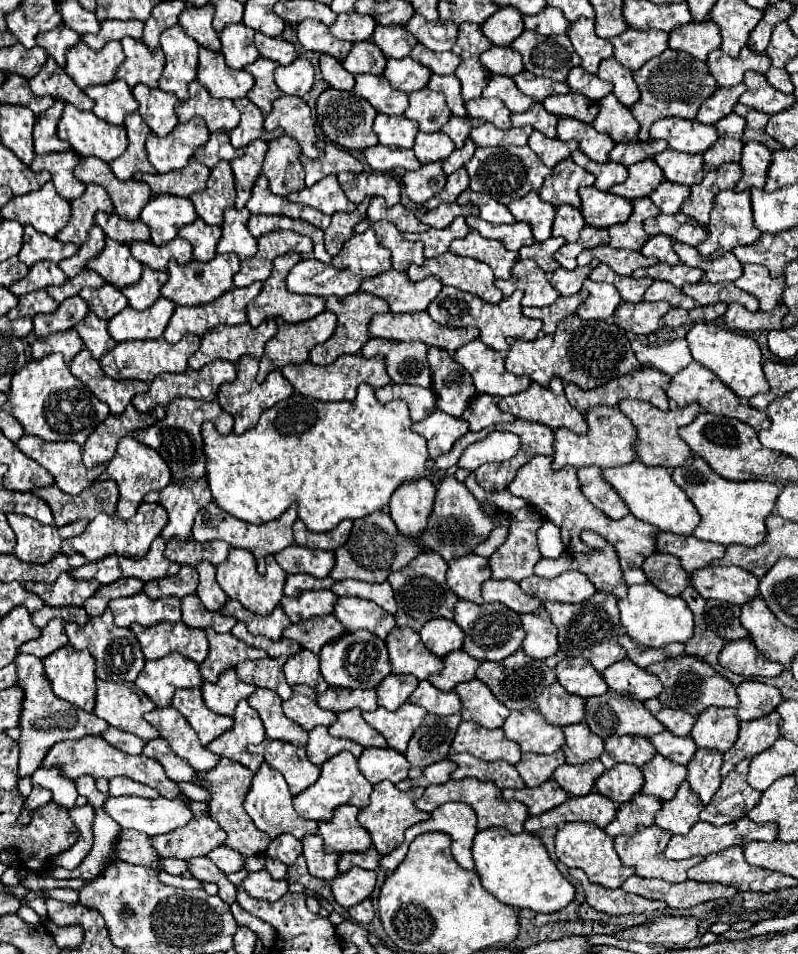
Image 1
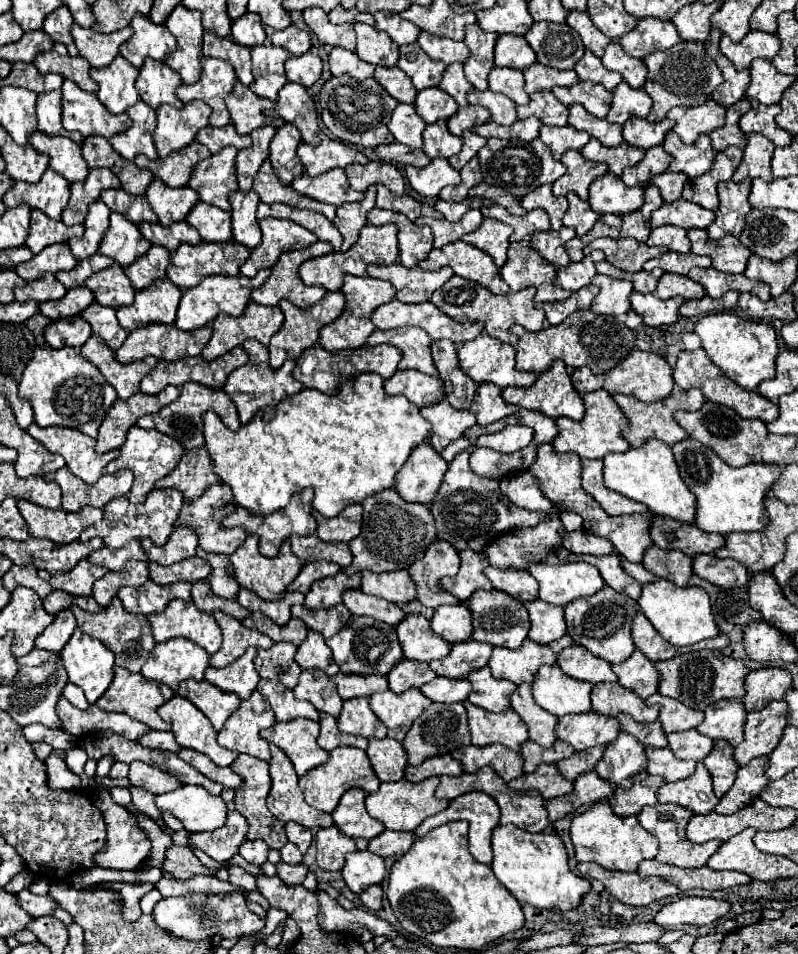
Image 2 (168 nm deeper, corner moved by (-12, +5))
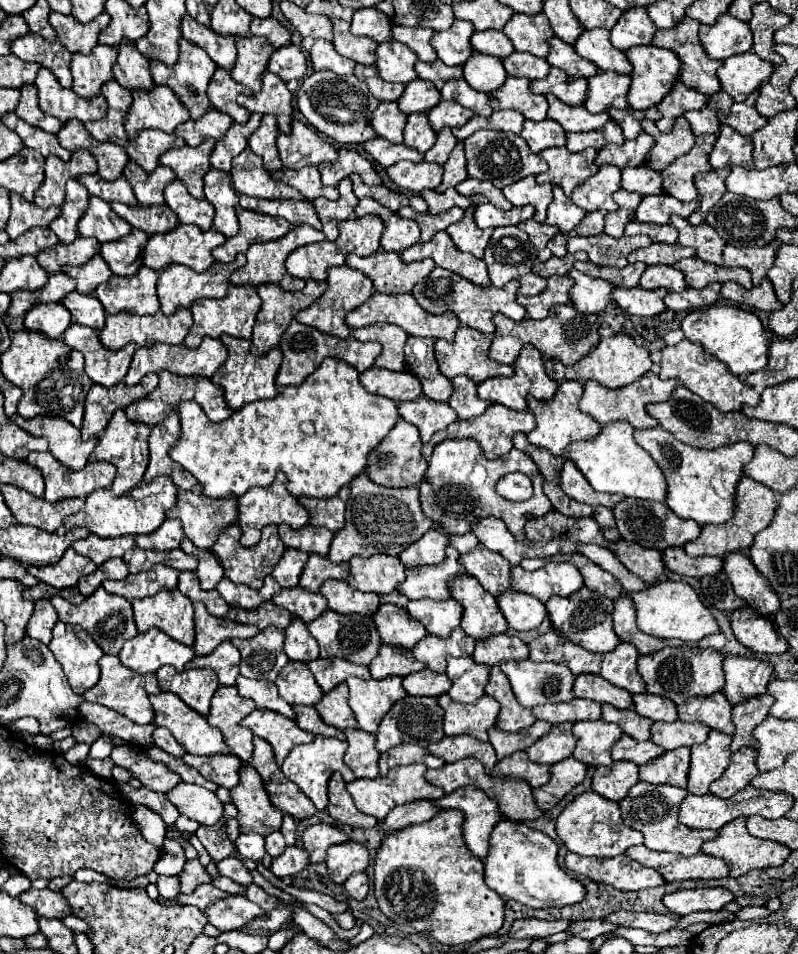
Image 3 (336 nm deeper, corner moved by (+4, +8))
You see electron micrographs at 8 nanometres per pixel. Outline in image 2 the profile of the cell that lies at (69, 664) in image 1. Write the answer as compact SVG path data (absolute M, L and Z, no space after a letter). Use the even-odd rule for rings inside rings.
M76 628L60 656L68 680L84 690L90 704L96 704L114 678L114 654L102 642L84 636Z

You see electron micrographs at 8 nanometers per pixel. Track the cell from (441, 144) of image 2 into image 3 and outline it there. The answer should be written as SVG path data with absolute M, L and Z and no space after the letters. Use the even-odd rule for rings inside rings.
M408 115L408 123L404 129L404 143L408 147L416 147L420 153L426 153L436 141L436 133L432 131L426 115Z

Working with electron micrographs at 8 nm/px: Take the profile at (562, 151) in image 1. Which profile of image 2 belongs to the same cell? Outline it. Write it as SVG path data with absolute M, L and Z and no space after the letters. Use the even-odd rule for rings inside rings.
M542 126L540 128L540 140L546 142L548 148L552 150L552 156L556 160L560 160L560 156L566 150L582 150L586 146L586 142L590 140L590 136L582 130L572 128L572 126L562 126L562 128Z

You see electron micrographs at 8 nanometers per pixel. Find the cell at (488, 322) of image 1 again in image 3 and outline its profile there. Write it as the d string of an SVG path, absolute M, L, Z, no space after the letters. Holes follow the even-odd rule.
M436 267L428 277L424 277L422 281L418 281L414 285L412 295L422 305L422 309L432 313L432 315L454 311L462 325L468 325L468 327L478 329L482 333L494 333L494 321L492 321L494 313L500 311L500 313L504 313L506 317L510 317L514 321L522 321L526 317L526 311L516 303L518 285L520 283L516 279L512 279L504 287L478 287L478 285L466 281L464 277L452 273L452 271Z

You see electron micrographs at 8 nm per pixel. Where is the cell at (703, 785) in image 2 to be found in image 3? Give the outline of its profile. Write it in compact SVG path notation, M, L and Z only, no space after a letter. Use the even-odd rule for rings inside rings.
M676 747L664 751L660 759L652 759L640 767L640 781L648 783L676 783L680 787L688 785L690 767L690 747Z

